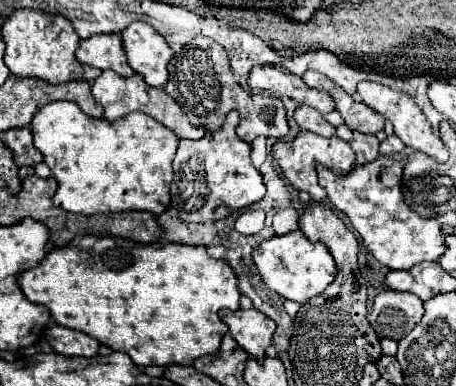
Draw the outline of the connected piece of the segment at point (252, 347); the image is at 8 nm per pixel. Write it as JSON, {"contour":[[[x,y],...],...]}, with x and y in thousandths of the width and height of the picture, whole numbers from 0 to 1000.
{"contour":[[[485,803],[480,824],[502,845],[502,865],[515,886],[555,927],[572,938],[586,896],[594,891],[603,834],[577,808],[550,803]]]}

